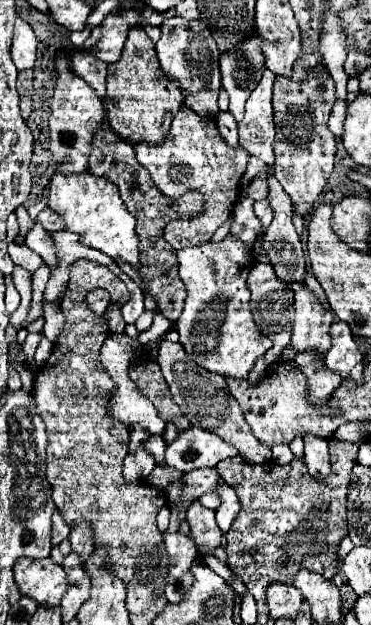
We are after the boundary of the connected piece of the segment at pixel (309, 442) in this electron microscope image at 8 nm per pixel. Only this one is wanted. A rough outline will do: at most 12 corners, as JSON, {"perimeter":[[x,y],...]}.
{"perimeter":[[305,435],[309,475],[325,479],[331,473],[327,441]]}

